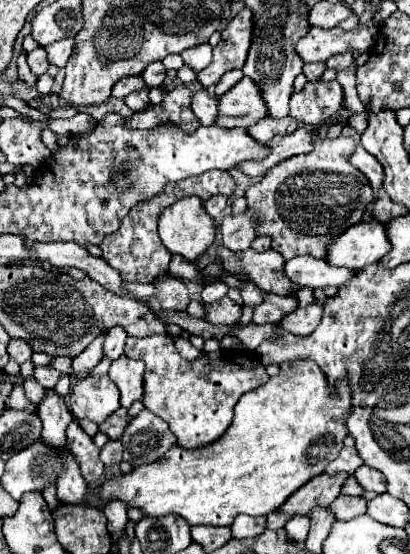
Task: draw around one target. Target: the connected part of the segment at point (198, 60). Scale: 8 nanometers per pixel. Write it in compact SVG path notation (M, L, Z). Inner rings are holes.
M208 43L196 45L192 49L186 49L182 53L182 59L184 59L184 63L190 69L194 69L196 73L200 73L204 69L204 65L210 65L210 61L212 61L212 47Z

